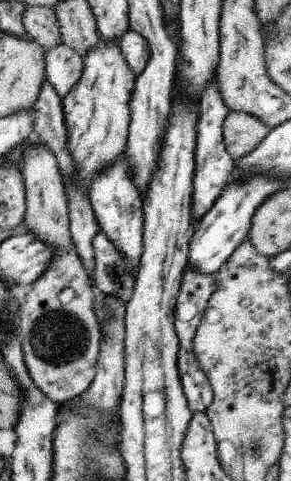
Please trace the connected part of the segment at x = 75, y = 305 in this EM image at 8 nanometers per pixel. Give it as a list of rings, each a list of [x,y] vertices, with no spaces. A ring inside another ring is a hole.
[[[34,143],[26,147],[22,168],[28,190],[25,227],[38,241],[52,247],[53,261],[34,281],[18,311],[19,331],[34,385],[61,407],[88,391],[96,379],[103,334],[97,315],[97,295],[85,261],[73,241],[69,203],[56,154],[45,143]]]

